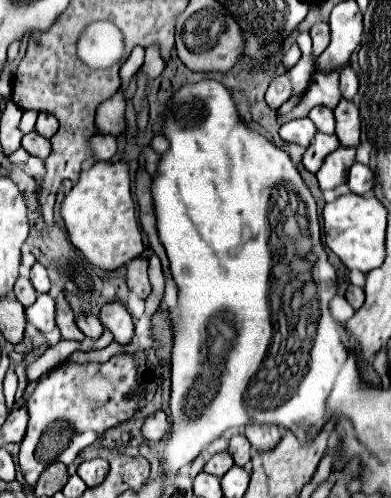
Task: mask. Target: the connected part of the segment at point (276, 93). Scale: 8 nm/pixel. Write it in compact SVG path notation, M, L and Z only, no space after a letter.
M280 75L276 77L268 91L266 91L266 103L272 107L272 109L278 109L284 101L290 99L290 93L292 93L292 87L290 87L290 81L286 79L286 75Z

